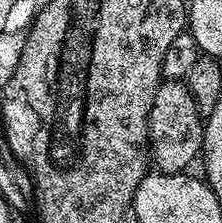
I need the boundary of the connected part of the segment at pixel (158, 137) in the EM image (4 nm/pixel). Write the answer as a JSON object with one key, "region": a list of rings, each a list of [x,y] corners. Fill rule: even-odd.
{"region":[[[168,79],[159,84],[153,109],[149,113],[149,159],[156,172],[178,175],[186,172],[203,150],[204,116],[199,114],[197,101],[189,93],[186,82]]]}

